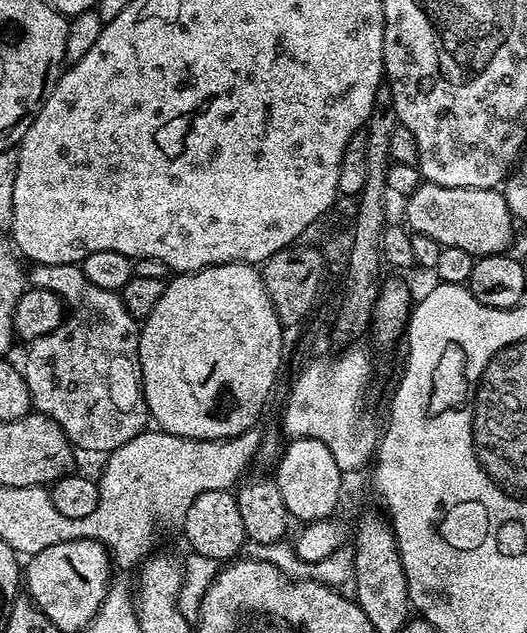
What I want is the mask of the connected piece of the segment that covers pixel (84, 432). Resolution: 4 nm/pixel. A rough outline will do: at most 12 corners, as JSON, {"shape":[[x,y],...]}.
{"shape":[[140,323],[111,346],[57,329],[21,369],[72,447],[106,456],[149,422]]}

